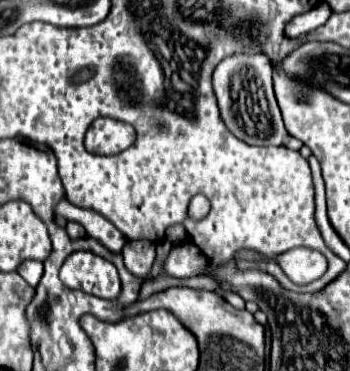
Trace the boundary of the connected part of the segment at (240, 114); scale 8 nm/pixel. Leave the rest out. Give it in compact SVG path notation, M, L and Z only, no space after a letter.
M236 53L220 61L212 75L214 93L220 107L220 117L228 131L248 145L282 145L300 151L302 143L294 139L282 121L276 99L262 91L262 87L272 87L272 63L262 53Z

